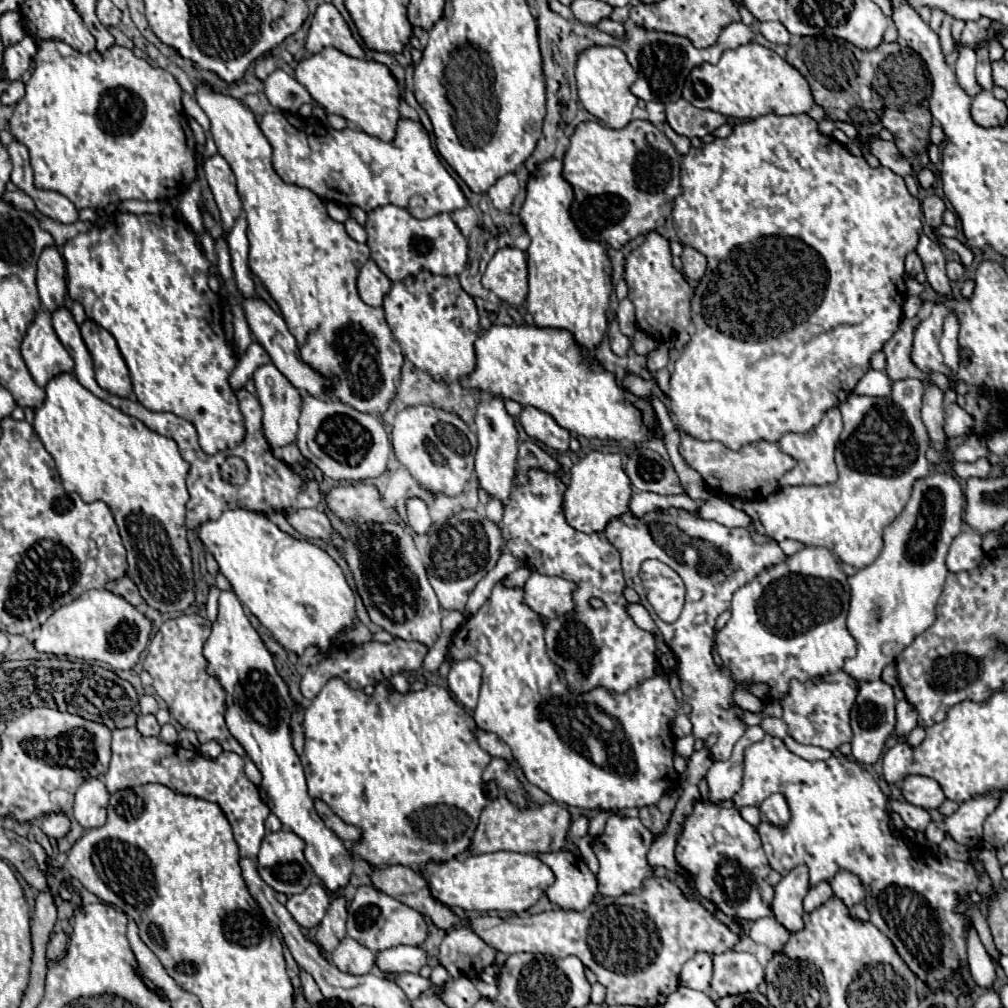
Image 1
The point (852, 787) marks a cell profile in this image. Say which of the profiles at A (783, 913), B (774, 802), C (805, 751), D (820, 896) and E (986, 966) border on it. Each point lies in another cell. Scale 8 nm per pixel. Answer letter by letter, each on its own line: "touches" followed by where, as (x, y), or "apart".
A: touches (807, 869)
B: touches (782, 796)
C: touches (801, 756)
D: touches (819, 882)
E: touches (966, 945)

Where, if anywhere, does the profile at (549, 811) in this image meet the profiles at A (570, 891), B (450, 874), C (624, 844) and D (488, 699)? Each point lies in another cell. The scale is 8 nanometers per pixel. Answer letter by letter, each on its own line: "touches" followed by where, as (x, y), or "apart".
A: touches (550, 852)
B: touches (503, 850)
C: apart
D: touches (560, 803)

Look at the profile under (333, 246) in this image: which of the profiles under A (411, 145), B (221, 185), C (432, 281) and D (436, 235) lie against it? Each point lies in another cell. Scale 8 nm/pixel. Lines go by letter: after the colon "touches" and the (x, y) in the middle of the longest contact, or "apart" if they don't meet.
A: touches (276, 171)
B: touches (235, 179)
C: touches (391, 332)
D: touches (369, 249)

